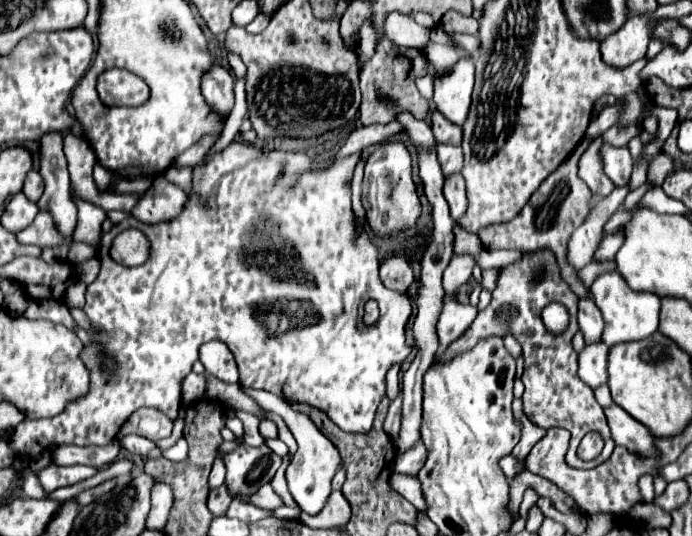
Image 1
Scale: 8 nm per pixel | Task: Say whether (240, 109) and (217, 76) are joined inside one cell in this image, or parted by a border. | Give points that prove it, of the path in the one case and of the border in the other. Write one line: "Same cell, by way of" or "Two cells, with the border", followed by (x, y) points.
Two cells, with the border (222, 124), (227, 121), (234, 107), (234, 87), (236, 78)

